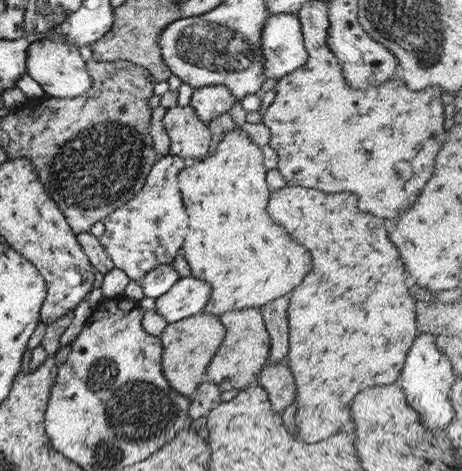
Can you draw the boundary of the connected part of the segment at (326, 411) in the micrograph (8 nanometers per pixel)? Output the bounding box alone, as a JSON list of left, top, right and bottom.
[265,186,416,443]

